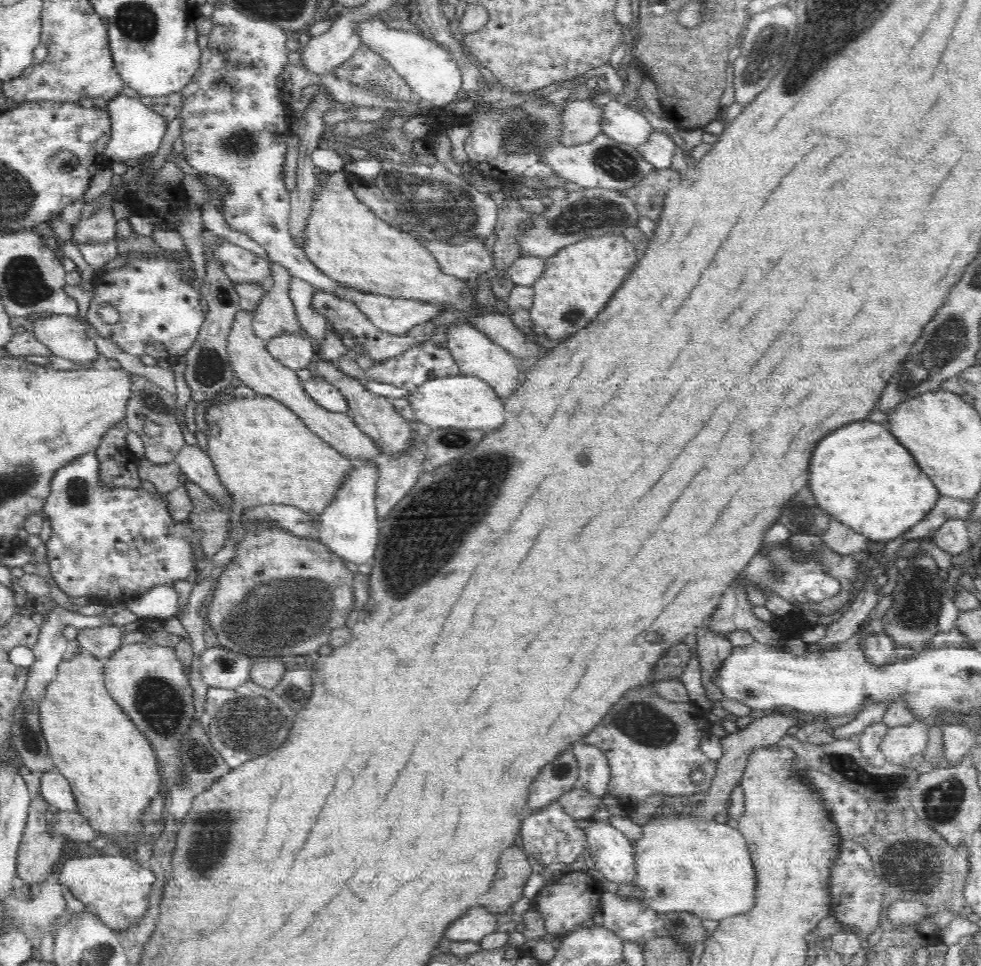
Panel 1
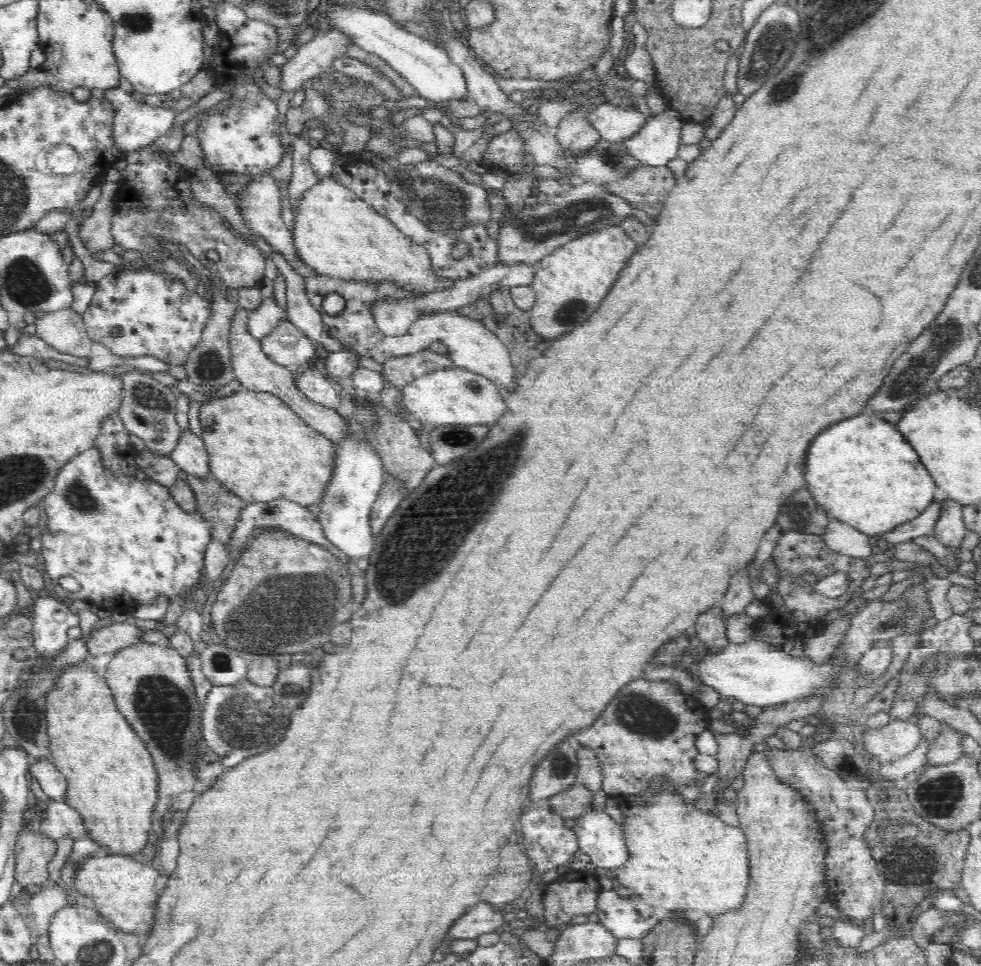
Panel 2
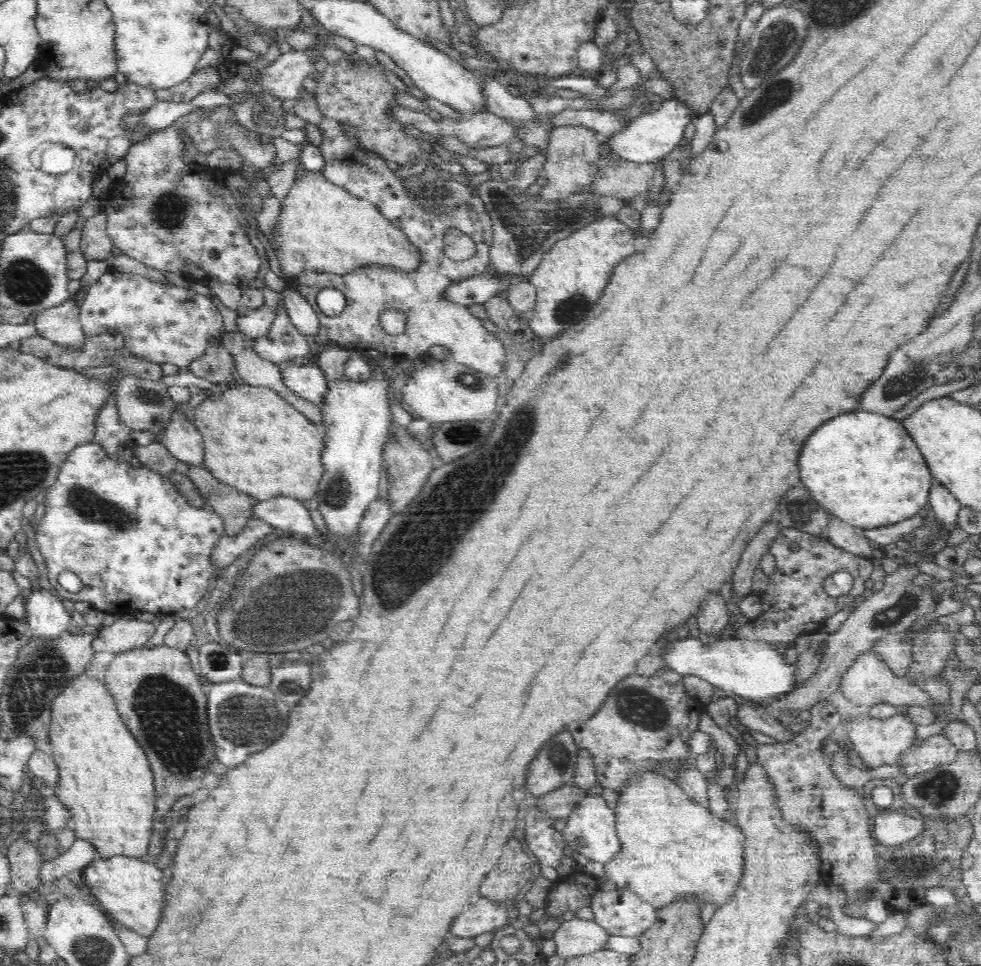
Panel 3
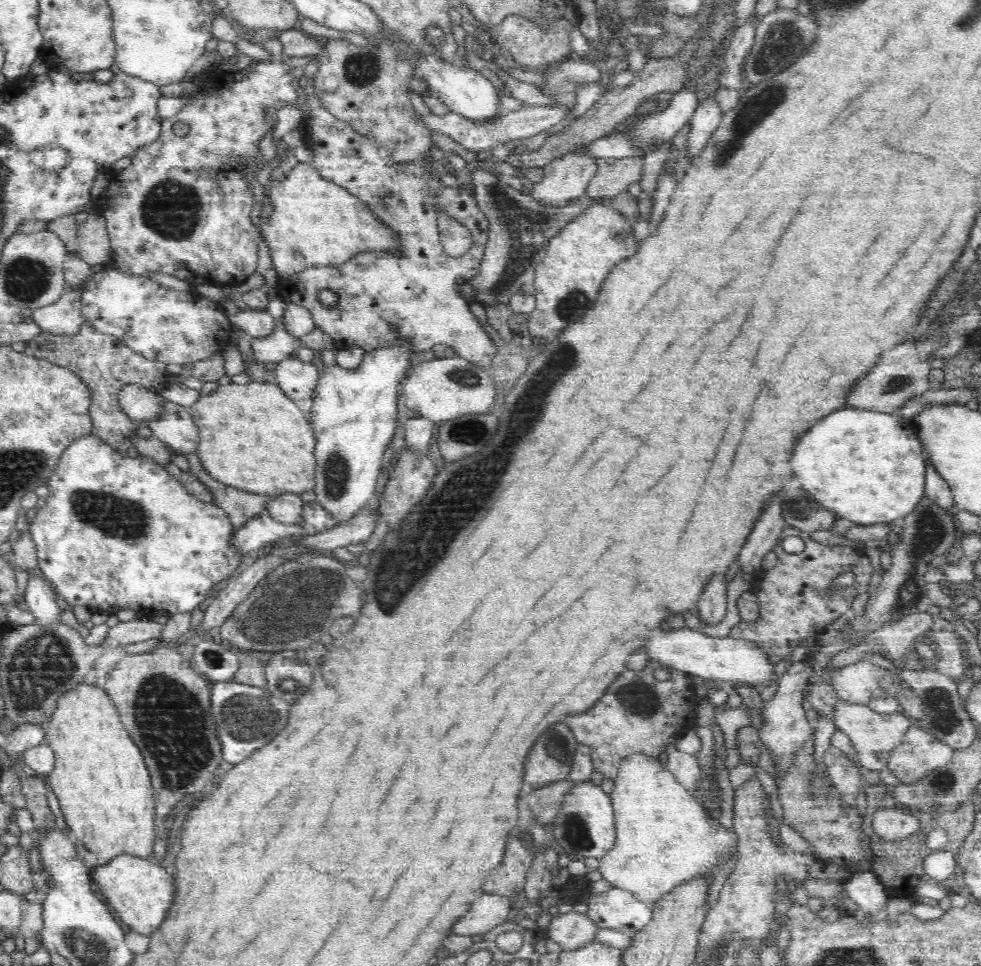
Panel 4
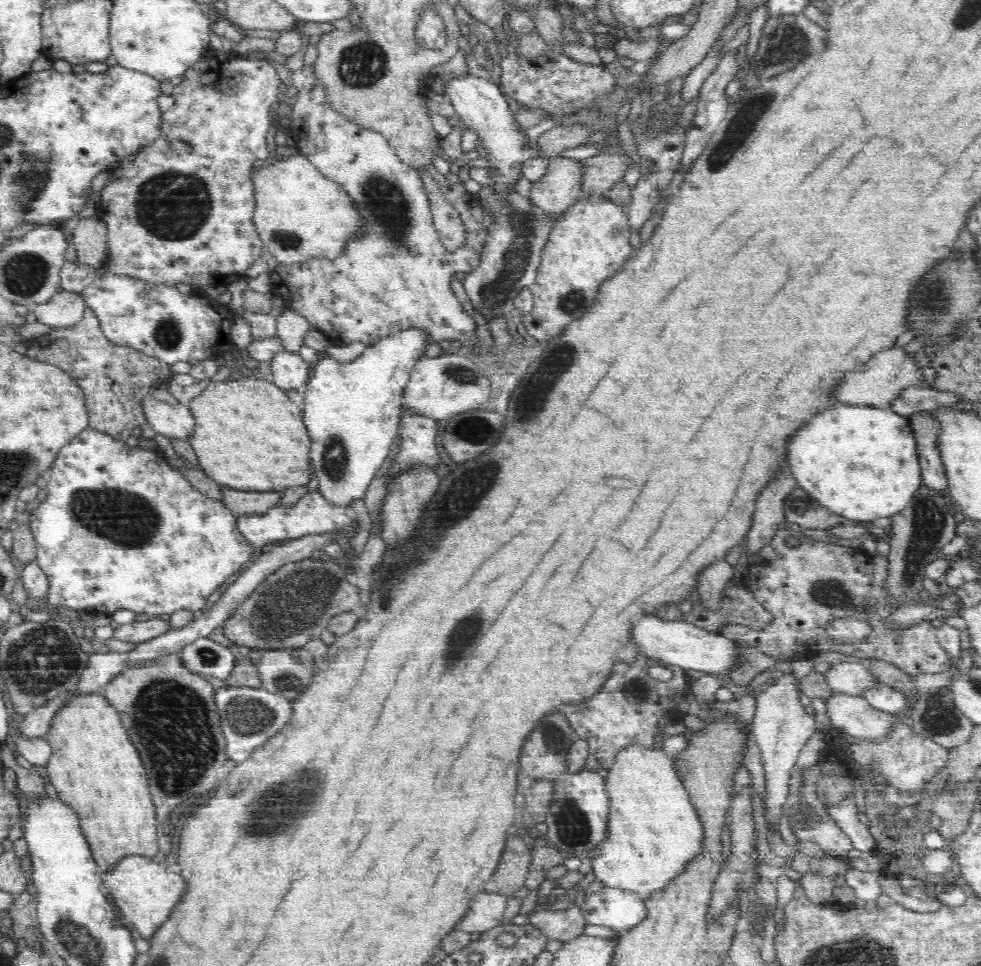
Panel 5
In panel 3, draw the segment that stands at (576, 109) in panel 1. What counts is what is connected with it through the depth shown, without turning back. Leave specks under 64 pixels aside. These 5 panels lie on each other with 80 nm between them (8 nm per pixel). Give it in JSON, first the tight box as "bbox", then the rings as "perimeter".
{"bbox":[538,125,603,199],"perimeter":[[[562,125],[553,128],[549,133],[547,160],[543,171],[547,176],[547,185],[541,187],[538,198],[565,199],[580,189],[590,187],[603,154],[601,137],[596,131],[586,128],[586,125]]]}

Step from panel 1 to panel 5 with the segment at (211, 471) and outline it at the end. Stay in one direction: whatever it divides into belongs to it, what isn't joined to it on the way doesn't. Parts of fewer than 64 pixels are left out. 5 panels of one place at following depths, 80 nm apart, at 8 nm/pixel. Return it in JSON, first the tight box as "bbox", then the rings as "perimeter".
{"bbox":[142,385,195,442],"perimeter":[[[168,385],[156,386],[148,396],[142,400],[143,414],[148,426],[154,429],[156,434],[165,436],[174,441],[191,442],[191,434],[195,432],[195,421],[188,404],[180,404],[169,392]]]}

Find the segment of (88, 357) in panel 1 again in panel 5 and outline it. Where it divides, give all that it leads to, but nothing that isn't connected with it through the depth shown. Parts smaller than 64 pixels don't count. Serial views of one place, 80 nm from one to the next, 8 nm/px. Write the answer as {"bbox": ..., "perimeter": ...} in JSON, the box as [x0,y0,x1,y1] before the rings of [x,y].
{"bbox":[34,290,85,328],"perimeter":[[[61,290],[34,310],[38,321],[54,328],[70,328],[84,318],[85,302],[78,293]]]}

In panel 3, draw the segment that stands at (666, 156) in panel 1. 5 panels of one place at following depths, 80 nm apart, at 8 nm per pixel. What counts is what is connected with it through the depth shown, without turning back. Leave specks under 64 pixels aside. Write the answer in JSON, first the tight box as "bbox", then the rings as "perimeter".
{"bbox":[603,98,693,163],"perimeter":[[[674,98],[665,99],[649,113],[641,114],[626,124],[626,128],[616,132],[612,138],[603,139],[603,150],[634,163],[658,163],[676,150],[684,135],[684,128],[692,122],[693,117],[691,110],[683,102]]]}

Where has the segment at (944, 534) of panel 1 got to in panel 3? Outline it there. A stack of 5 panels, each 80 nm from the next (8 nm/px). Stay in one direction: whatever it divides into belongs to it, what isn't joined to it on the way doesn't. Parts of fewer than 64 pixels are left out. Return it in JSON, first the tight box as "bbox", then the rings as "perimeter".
{"bbox":[928,479,962,532],"perimeter":[[[933,479],[932,485],[928,506],[939,524],[947,532],[954,532],[954,526],[958,522],[958,512],[961,510],[962,504],[937,480]]]}

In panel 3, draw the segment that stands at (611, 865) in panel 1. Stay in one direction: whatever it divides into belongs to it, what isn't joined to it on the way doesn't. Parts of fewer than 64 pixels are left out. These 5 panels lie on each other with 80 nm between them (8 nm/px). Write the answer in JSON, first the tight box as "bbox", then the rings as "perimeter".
{"bbox":[559,796,620,865],"perimeter":[[[582,796],[582,800],[575,805],[574,812],[570,812],[568,822],[562,822],[559,828],[568,842],[567,855],[584,855],[592,862],[606,865],[619,854],[620,840],[616,831],[616,817],[614,812],[606,806],[606,801],[598,796]]]}

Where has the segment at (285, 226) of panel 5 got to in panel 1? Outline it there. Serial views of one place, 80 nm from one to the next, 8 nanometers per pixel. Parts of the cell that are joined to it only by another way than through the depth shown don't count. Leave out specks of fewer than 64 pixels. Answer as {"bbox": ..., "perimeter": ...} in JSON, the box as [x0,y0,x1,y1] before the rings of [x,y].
{"bbox":[301,171,475,312],"perimeter":[[[344,171],[332,173],[328,178],[320,176],[319,181],[325,183],[322,183],[322,187],[314,188],[320,188],[321,191],[314,192],[312,195],[312,212],[304,228],[301,249],[306,253],[306,258],[310,259],[310,262],[326,276],[365,293],[388,298],[419,300],[426,304],[439,304],[445,306],[445,310],[468,312],[474,306],[475,294],[468,287],[471,283],[445,275],[434,255],[422,244],[422,241],[378,218],[369,206],[357,199],[355,192],[350,188],[350,183],[346,181]]]}

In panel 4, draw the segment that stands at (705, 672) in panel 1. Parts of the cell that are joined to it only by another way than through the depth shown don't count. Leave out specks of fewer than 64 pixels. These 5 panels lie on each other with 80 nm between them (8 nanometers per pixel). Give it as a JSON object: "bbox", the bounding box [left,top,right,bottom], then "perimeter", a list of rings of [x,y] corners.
{"bbox":[698,576,726,626],"perimeter":[[[716,576],[710,580],[702,598],[698,600],[699,625],[712,626],[722,622],[726,616],[726,584],[724,576]]]}

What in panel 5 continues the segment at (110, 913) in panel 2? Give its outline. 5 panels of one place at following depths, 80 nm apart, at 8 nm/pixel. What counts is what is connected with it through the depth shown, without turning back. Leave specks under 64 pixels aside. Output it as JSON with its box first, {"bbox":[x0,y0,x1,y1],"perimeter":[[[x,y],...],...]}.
{"bbox":[102,855,186,939],"perimeter":[[[131,855],[122,860],[121,863],[117,864],[112,872],[106,872],[103,874],[102,878],[103,887],[110,889],[108,893],[111,900],[114,901],[114,905],[118,907],[119,920],[122,920],[123,924],[128,924],[132,926],[134,930],[140,932],[142,938],[149,939],[151,936],[160,928],[162,922],[168,920],[168,916],[172,914],[172,908],[176,906],[176,902],[180,900],[184,888],[186,888],[186,882],[182,880],[182,876],[178,874],[172,874],[168,872],[164,866],[163,860],[160,860],[162,864],[158,864],[158,859],[148,858],[139,855]]]}

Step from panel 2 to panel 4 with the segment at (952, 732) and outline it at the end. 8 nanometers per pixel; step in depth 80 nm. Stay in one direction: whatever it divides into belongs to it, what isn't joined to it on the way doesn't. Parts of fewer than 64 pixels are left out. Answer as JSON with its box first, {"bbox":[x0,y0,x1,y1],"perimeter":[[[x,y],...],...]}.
{"bbox":[888,726,954,786],"perimeter":[[[911,726],[903,733],[901,741],[890,750],[888,768],[904,782],[912,786],[933,771],[946,766],[954,756],[954,749],[942,739],[934,737],[922,727]]]}

